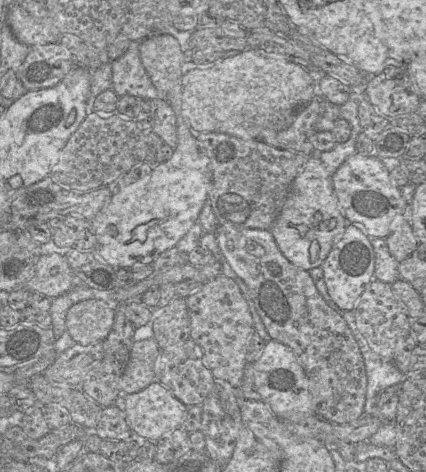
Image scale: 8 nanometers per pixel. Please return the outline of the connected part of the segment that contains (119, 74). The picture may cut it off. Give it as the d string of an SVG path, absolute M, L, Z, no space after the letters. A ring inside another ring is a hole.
M131 41L126 52L112 64L112 88L119 96L130 95L139 99L161 98L140 58L140 42Z

